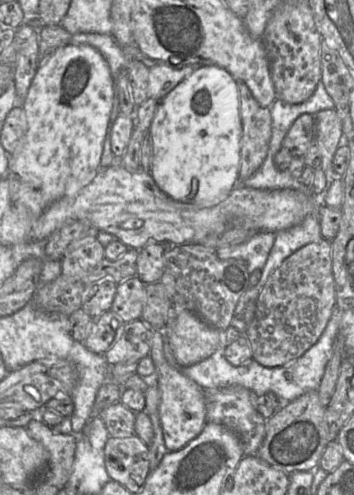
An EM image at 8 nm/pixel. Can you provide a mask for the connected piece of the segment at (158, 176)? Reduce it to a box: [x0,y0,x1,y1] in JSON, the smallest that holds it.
[148,65,242,208]

